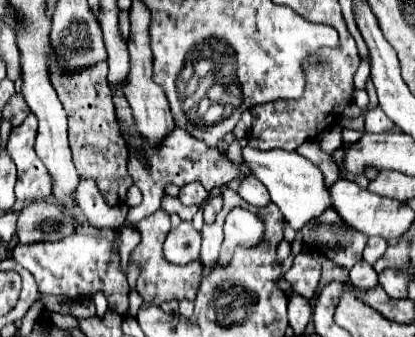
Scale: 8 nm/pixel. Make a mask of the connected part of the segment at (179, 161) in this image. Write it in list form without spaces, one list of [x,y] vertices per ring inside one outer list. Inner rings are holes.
[[[113,93],[113,103],[115,103],[115,111],[117,111],[117,117],[119,117],[119,123],[121,127],[129,129],[131,133],[135,133],[135,139],[133,141],[137,147],[143,147],[141,153],[145,153],[145,159],[149,161],[149,165],[143,165],[143,161],[139,161],[137,155],[129,155],[129,175],[133,177],[133,183],[141,189],[143,193],[143,201],[137,205],[137,207],[131,207],[129,213],[127,213],[127,221],[129,223],[139,223],[141,219],[145,219],[147,215],[155,213],[157,209],[161,209],[161,199],[165,195],[165,187],[169,183],[173,185],[179,185],[183,187],[185,183],[191,183],[191,181],[199,181],[207,191],[211,191],[213,187],[223,187],[227,185],[229,181],[233,181],[235,177],[239,175],[249,175],[249,165],[245,165],[245,161],[241,163],[233,163],[227,153],[223,153],[221,149],[217,147],[211,147],[211,145],[205,145],[203,141],[195,139],[193,135],[189,135],[187,131],[183,129],[175,129],[173,133],[169,133],[165,137],[165,141],[159,145],[159,147],[149,147],[149,143],[145,141],[145,137],[141,137],[135,129],[135,121],[133,121],[133,115],[131,115],[131,109],[127,105],[127,99],[121,95],[121,93]]]

